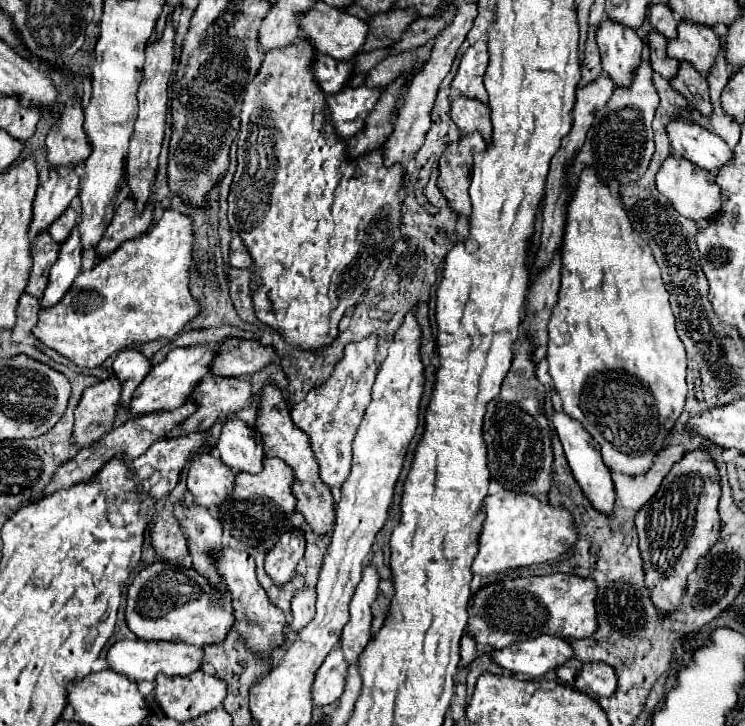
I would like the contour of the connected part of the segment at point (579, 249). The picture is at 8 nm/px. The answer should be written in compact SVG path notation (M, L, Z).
M584 170L578 190L568 204L562 244L562 286L560 298L552 310L548 334L546 358L550 364L550 376L562 400L562 410L574 418L570 420L564 412L554 412L552 422L556 434L564 446L566 460L582 488L582 494L594 510L612 518L616 492L610 472L626 476L646 474L652 468L654 458L664 450L664 440L682 414L686 400L686 350L676 334L668 292L652 252L640 234L632 230L622 208L622 200L614 196L608 186L600 184L592 170Z

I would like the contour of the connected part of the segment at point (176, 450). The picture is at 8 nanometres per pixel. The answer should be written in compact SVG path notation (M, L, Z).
M192 432L192 434L182 434L176 438L166 438L160 442L154 442L146 454L142 454L140 458L136 458L132 462L132 468L136 470L136 476L142 484L142 490L154 498L162 498L166 494L170 494L174 490L174 486L180 480L180 472L182 468L188 464L188 460L192 458L192 454L196 454L198 450L202 450L206 444L206 436L202 432Z

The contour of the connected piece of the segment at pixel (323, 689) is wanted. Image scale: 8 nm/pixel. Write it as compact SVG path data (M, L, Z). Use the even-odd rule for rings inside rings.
M338 644L332 648L332 652L326 656L324 664L316 672L316 680L312 686L314 706L326 706L332 704L340 694L344 692L344 682L348 674L348 662L344 658L342 646Z

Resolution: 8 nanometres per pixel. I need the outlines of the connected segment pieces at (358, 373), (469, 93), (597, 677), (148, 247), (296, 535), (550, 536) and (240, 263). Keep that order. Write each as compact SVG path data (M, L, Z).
M370 334L362 342L350 342L344 346L344 356L336 362L330 378L314 386L306 398L292 408L292 420L300 430L310 436L312 450L320 464L320 478L332 490L340 490L352 468L352 442L364 412L370 402L370 392L378 372L378 334Z
M478 40L466 50L460 60L458 72L452 80L452 90L456 96L478 100L488 106L488 92L484 90L484 76L488 68L488 44Z
M590 662L584 664L582 670L576 676L574 682L576 690L588 694L588 696L612 696L616 692L618 686L618 678L616 672L612 670L612 666L604 664L604 662Z
M166 210L164 216L140 238L126 240L108 254L98 266L82 272L66 296L52 308L40 312L38 324L32 334L42 340L48 348L54 348L62 356L70 358L80 368L102 366L104 360L130 344L146 344L158 338L172 340L188 322L200 316L202 306L190 292L190 272L194 260L194 220L178 210Z
M302 530L288 532L266 554L264 562L266 574L272 578L276 586L284 586L294 578L296 566L302 558L304 558L304 532Z
M498 492L484 498L484 526L478 536L478 554L472 562L472 574L488 576L520 566L532 566L548 560L556 560L576 542L576 530L568 510L540 502L530 494Z
M234 234L232 244L230 244L230 266L234 266L234 268L250 268L252 264L254 264L252 256L250 256L248 248L244 246L242 238L238 238L238 234Z

